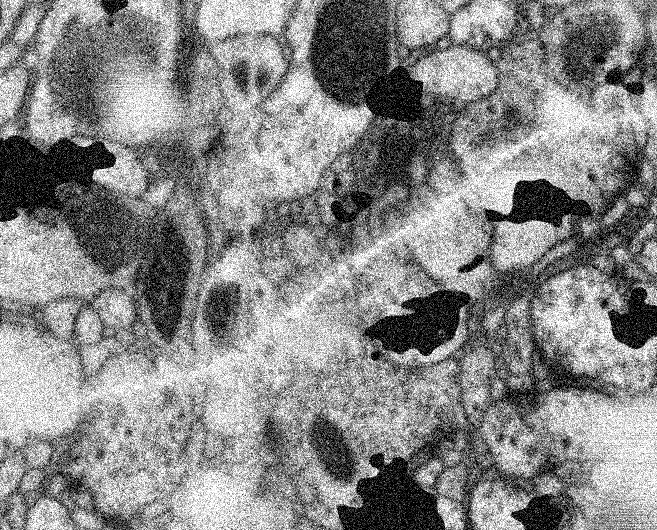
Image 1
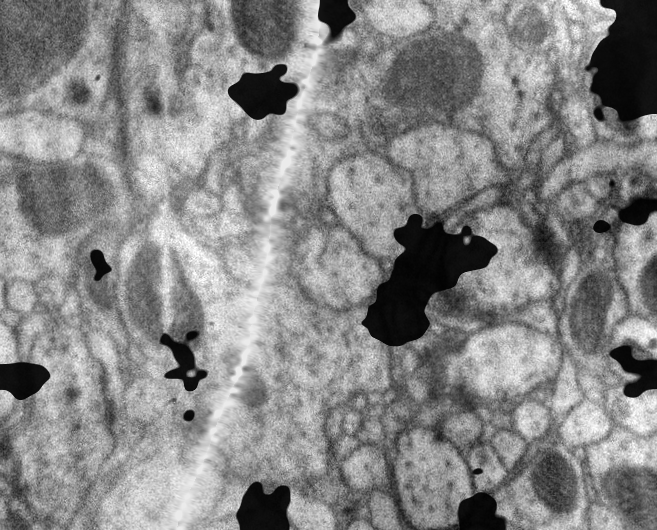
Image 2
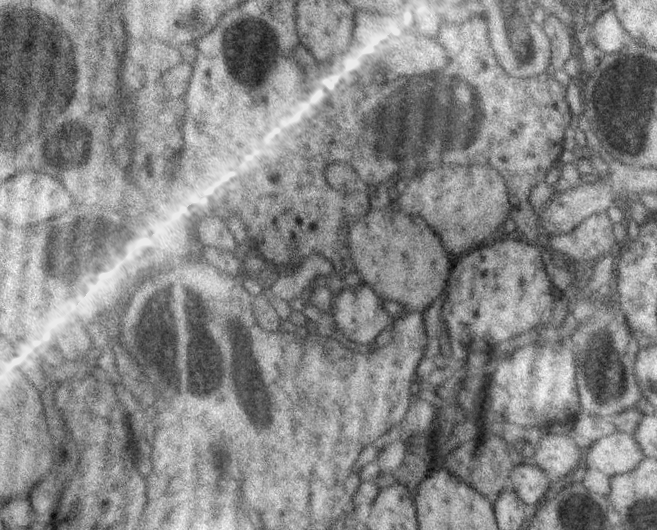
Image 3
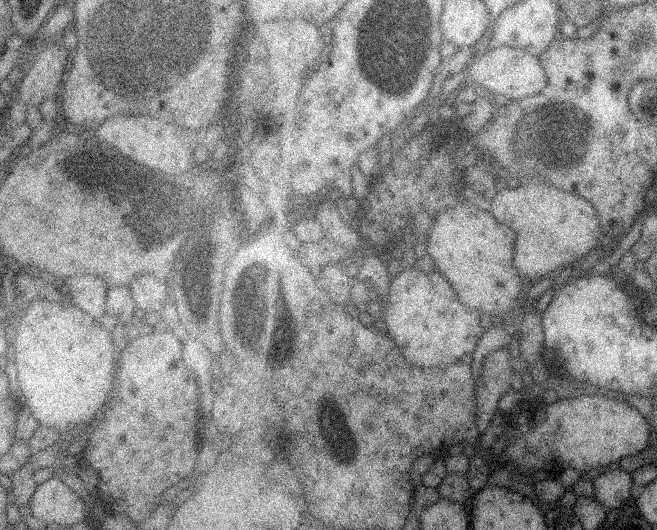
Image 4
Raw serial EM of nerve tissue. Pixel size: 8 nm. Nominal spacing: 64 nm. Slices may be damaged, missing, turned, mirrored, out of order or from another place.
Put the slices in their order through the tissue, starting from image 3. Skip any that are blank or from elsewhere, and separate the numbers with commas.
3, 2, 4, 1

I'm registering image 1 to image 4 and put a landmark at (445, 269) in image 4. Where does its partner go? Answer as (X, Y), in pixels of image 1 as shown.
(430, 267)

